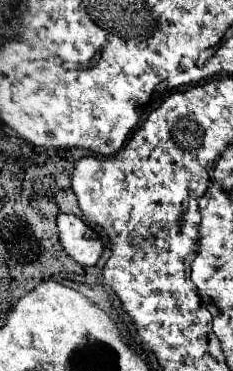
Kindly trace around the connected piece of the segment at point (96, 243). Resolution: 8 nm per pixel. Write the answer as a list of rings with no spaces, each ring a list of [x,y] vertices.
[[[59,214],[57,216],[57,228],[59,228],[59,240],[63,250],[81,266],[95,266],[101,252],[103,242],[93,234],[93,230],[83,224],[73,214]]]

